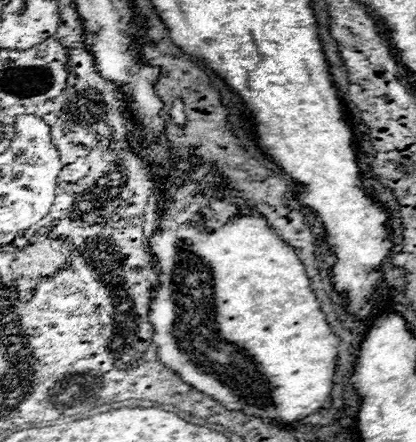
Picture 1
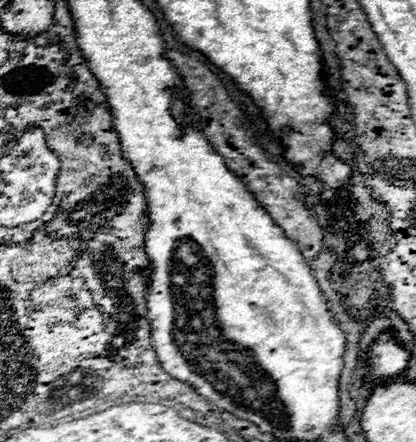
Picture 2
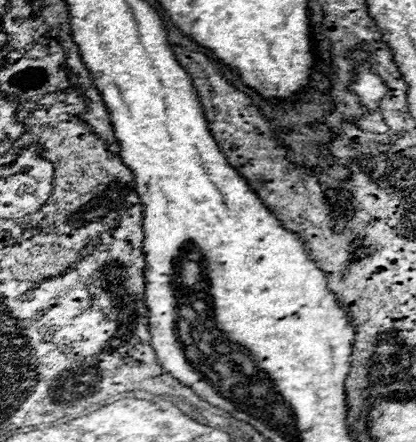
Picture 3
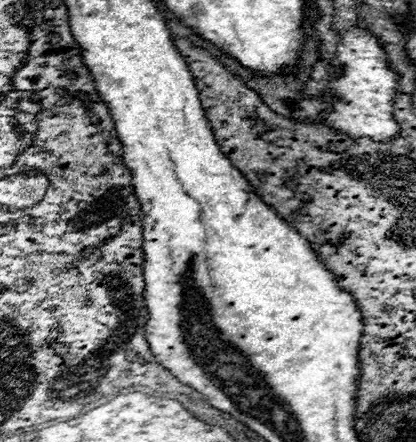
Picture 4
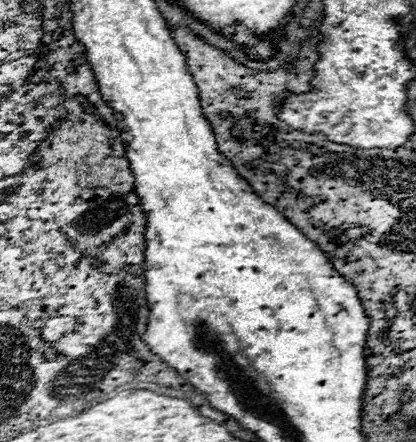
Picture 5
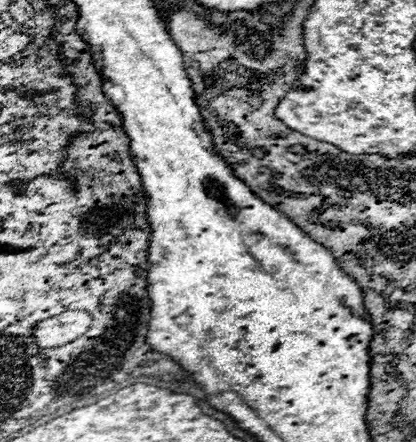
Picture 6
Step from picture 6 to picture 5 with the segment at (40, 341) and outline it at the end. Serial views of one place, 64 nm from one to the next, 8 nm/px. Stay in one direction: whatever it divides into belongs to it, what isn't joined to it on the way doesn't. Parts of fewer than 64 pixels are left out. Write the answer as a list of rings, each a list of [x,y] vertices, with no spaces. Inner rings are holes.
[[[60,316],[60,318],[50,318],[48,322],[46,322],[46,326],[42,328],[42,338],[46,340],[46,342],[54,342],[56,338],[60,338],[62,334],[66,334],[66,332],[70,332],[72,328],[74,328],[74,318],[70,318],[70,316]]]

